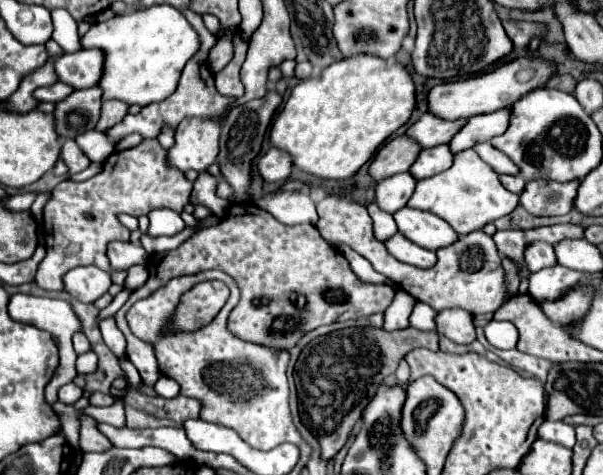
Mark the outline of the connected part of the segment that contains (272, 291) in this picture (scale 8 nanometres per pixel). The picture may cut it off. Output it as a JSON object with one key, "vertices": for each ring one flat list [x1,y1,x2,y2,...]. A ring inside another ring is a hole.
{"vertices":[[249,201,231,205,229,213,231,215,217,225,197,231,181,247,151,255,147,261,147,283,139,287,115,315,119,329,127,337,127,357,137,367,145,385,155,385,161,377,155,349,131,333,125,313,135,301,149,297,151,291,175,277,207,269,219,269,231,275,241,289,241,301,229,315,229,329,245,341,255,341,273,349,291,349,305,333,321,325,369,317,385,311,393,301,393,287,361,281,351,271,349,261,323,241,315,225,283,225,271,213]]}

